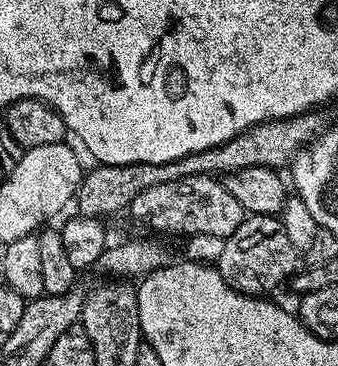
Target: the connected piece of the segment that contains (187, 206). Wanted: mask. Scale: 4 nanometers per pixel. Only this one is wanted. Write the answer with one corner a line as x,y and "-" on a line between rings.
190,175
177,181
165,181
165,185
153,185
133,197
129,215
148,223
155,231
168,231
171,235
212,235
216,241
234,233
245,218
244,209
233,198
233,193
210,175

